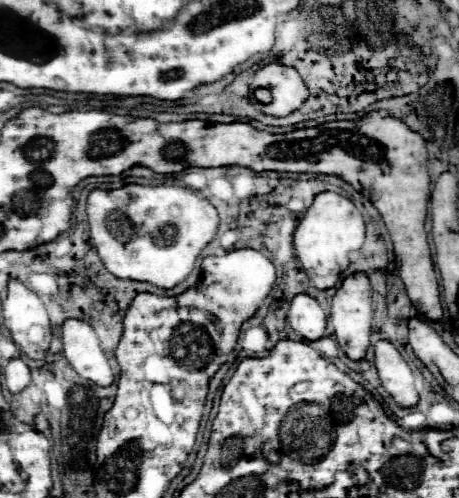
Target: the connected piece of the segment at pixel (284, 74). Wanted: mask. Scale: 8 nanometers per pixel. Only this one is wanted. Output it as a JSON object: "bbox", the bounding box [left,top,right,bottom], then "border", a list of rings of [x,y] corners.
{"bbox":[251,62,309,116],"border":[[[271,62],[253,74],[251,90],[257,90],[257,88],[273,90],[271,104],[261,104],[251,96],[255,108],[269,116],[287,116],[299,110],[303,102],[309,98],[309,88],[299,76],[299,72],[279,62]]]}

